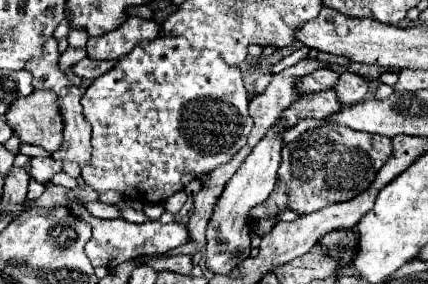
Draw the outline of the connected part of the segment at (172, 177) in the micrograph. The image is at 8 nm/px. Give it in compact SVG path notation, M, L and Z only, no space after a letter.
M158 36L156 40L144 40L138 46L134 46L134 50L130 54L126 54L124 58L120 58L112 70L108 70L106 74L102 74L100 78L96 78L84 92L82 96L82 106L84 106L84 118L92 124L92 160L90 166L86 166L86 170L82 170L82 178L84 182L94 188L96 192L106 192L106 190L114 190L122 196L128 196L132 200L140 200L140 202L150 202L150 204L162 204L166 198L170 198L172 194L184 190L184 186L188 182L192 182L194 178L198 178L198 174L208 174L212 172L216 166L226 164L244 144L246 138L252 130L252 118L248 114L248 92L242 84L242 74L240 68L226 64L218 52L214 50L204 50L204 48L194 48L186 42L186 38L182 36Z

